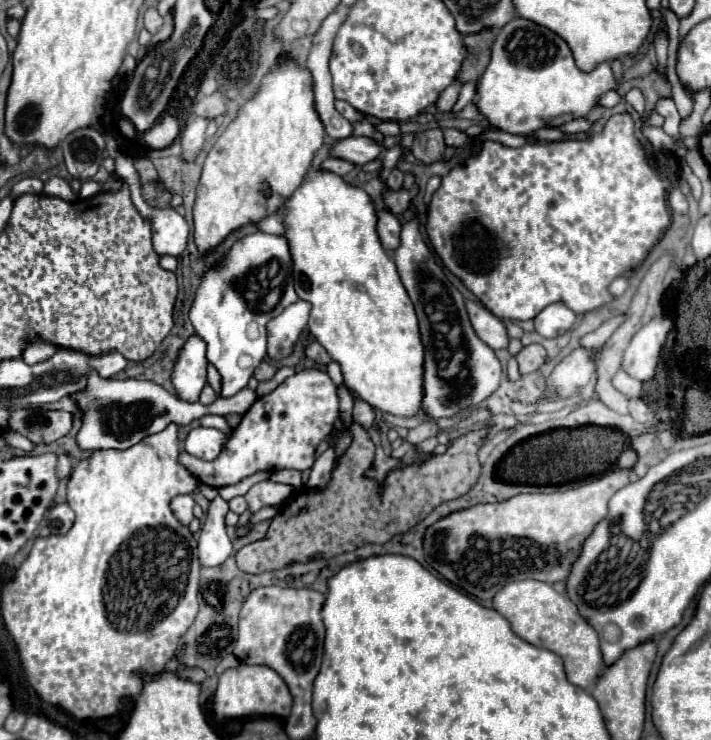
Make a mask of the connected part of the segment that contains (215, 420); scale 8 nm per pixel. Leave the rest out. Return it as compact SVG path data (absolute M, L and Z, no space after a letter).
M204 415L204 417L200 419L200 425L202 425L202 427L216 427L216 429L220 429L220 431L228 431L228 425L226 425L224 417L220 417L220 415Z

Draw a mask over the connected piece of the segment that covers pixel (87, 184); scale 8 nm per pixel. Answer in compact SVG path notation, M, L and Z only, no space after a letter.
M90 179L82 183L82 187L79 191L79 194L82 199L88 199L90 197L93 197L97 193L101 192L102 190L103 190L102 183Z

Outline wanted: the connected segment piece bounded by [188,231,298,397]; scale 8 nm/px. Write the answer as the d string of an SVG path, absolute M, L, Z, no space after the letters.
M256 231L252 235L238 239L228 251L226 259L214 265L212 269L208 269L200 277L200 285L196 289L188 317L196 333L208 345L208 361L222 375L222 397L232 397L248 385L248 379L252 377L254 369L266 357L266 323L278 317L288 305L296 301L298 297L292 287L292 259L290 259L288 243L280 235L268 235Z

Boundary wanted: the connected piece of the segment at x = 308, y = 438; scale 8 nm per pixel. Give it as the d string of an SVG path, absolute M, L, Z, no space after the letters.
M306 369L288 377L274 393L260 397L242 417L226 449L214 461L204 461L180 451L178 461L200 483L210 487L226 487L242 481L256 471L298 469L306 471L314 463L314 453L320 441L330 433L338 411L336 387L328 373L318 369Z

